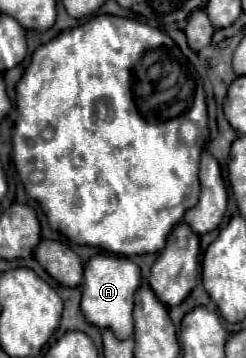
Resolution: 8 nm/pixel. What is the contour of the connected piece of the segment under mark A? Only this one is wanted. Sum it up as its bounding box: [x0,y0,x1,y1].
[80,254,142,340]

